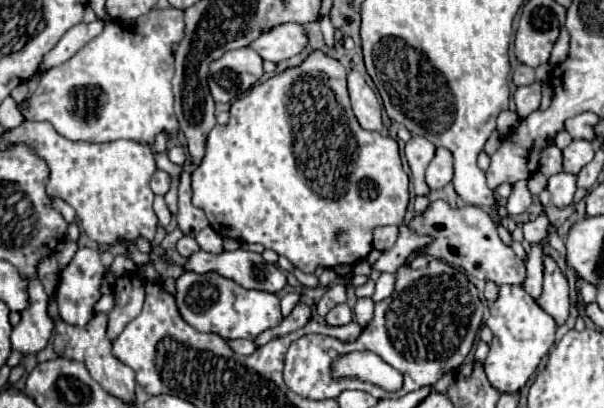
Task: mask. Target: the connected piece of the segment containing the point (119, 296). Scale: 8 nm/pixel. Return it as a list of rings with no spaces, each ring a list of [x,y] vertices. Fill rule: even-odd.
[[[122,275],[114,285],[114,309],[108,313],[108,339],[114,341],[122,329],[142,311],[144,283],[136,275]]]

